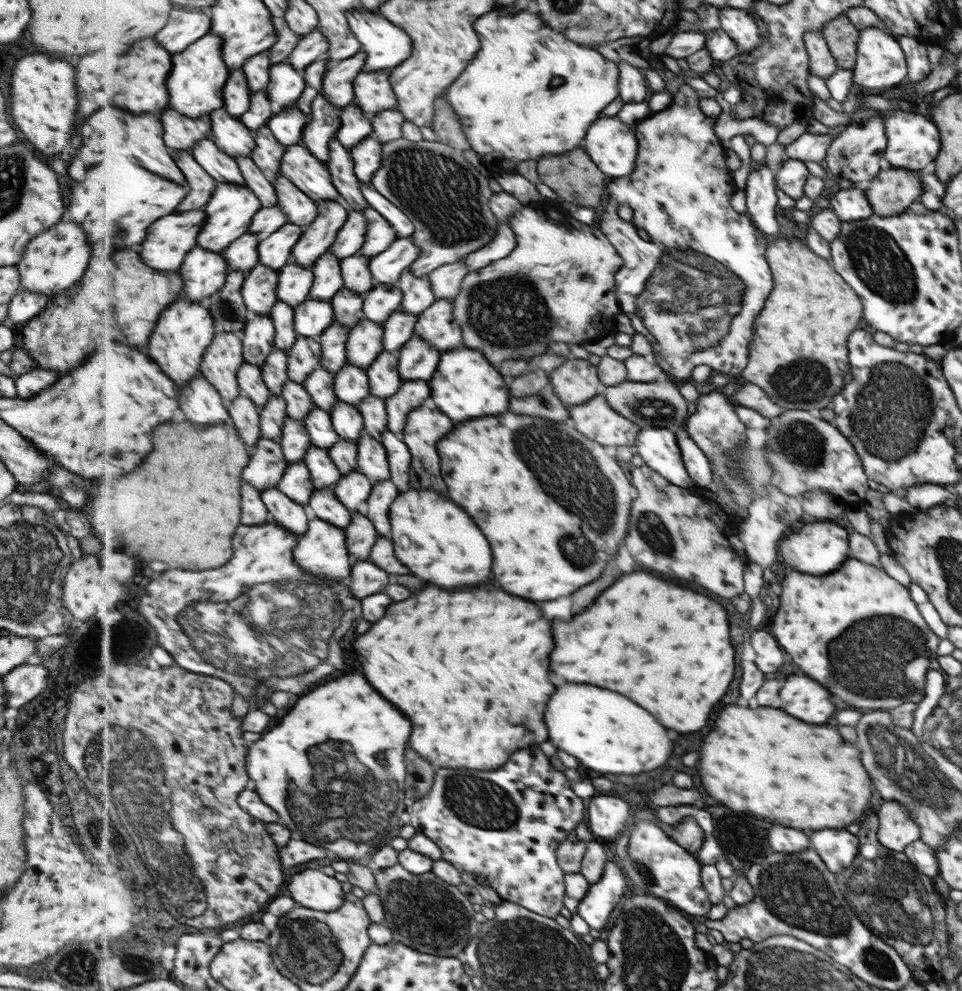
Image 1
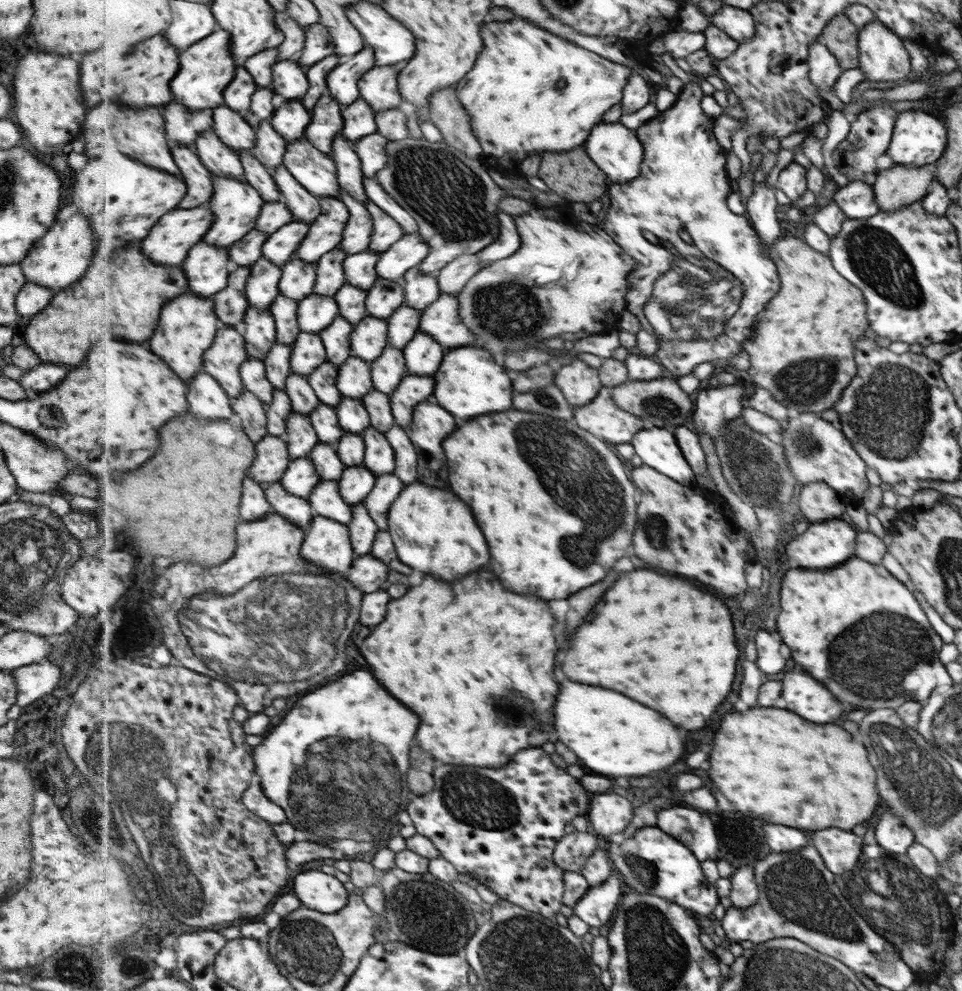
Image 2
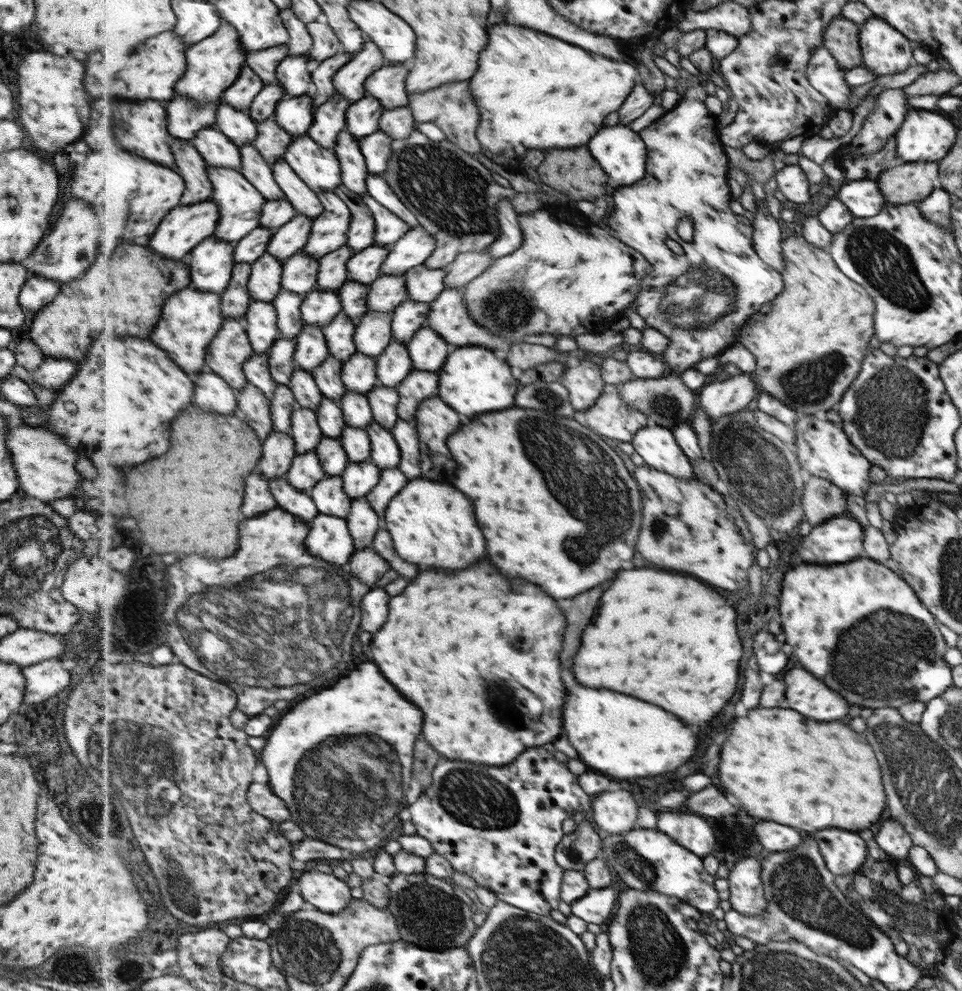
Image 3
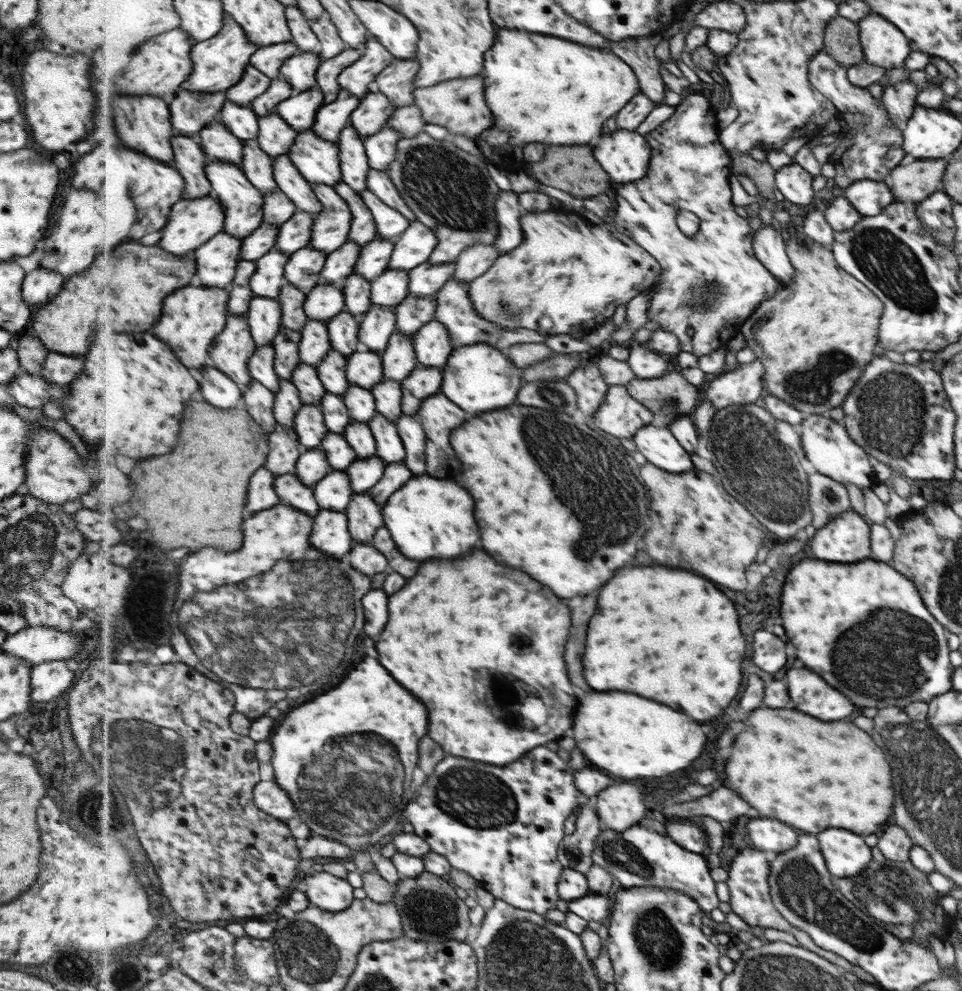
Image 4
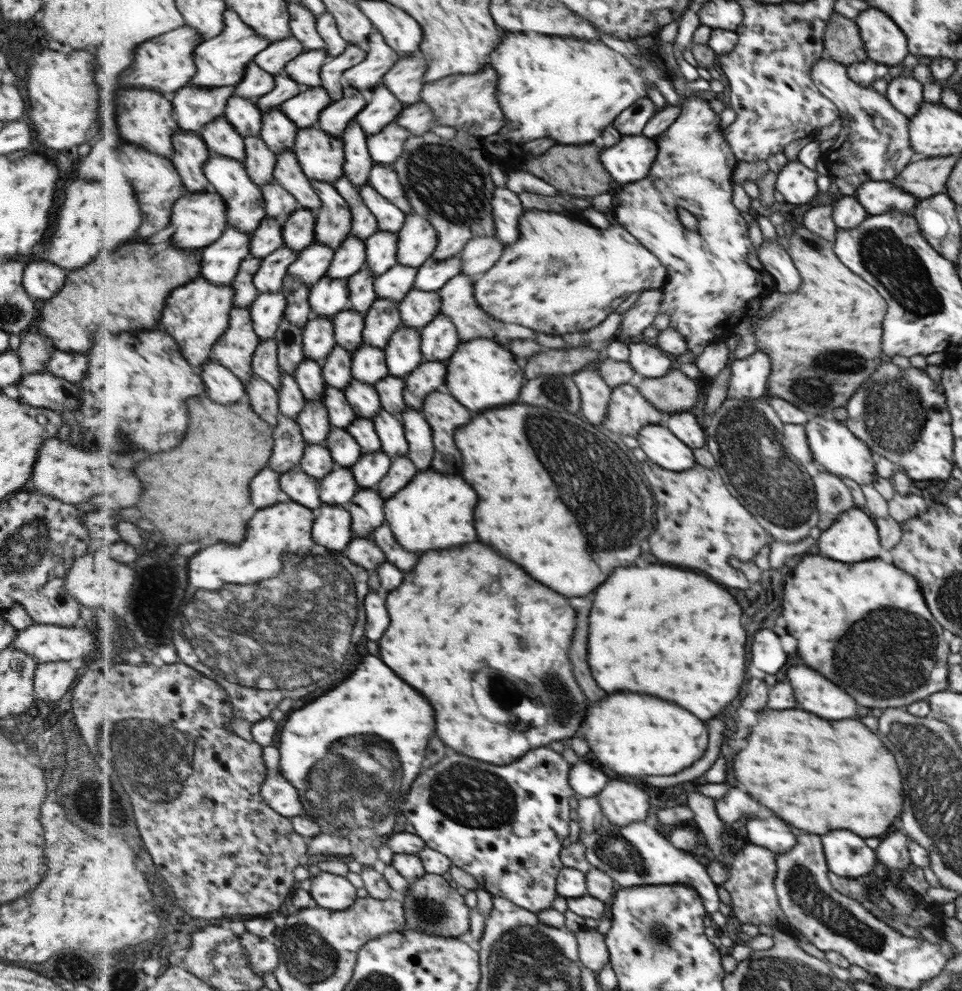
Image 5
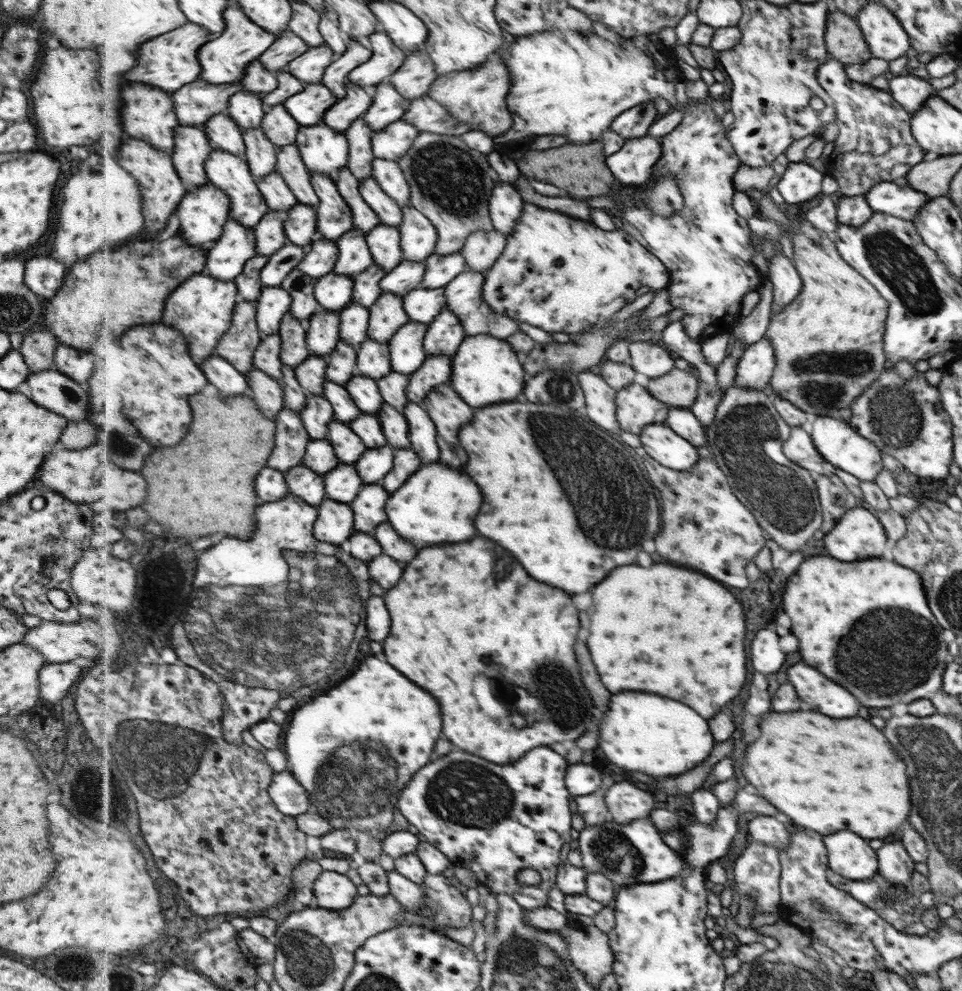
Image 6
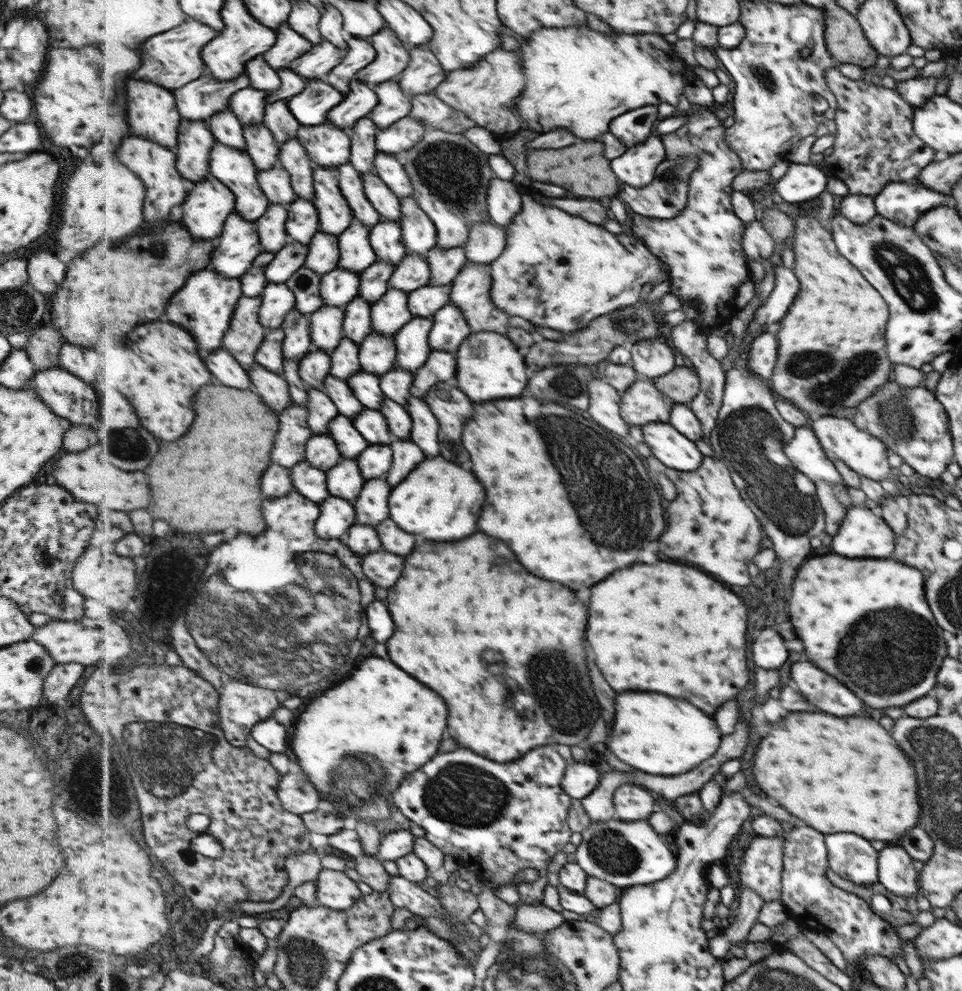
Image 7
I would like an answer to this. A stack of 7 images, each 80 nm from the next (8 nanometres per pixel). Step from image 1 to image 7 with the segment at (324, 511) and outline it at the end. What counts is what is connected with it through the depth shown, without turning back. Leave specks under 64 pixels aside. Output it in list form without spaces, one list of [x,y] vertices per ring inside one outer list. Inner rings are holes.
[[[345,459],[327,471],[329,492],[334,497],[356,501],[364,489],[366,478],[358,459]]]

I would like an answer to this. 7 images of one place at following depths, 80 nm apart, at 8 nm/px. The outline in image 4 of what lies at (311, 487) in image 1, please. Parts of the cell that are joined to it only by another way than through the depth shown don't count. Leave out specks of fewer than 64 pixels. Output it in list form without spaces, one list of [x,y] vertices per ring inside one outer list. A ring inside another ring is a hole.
[[[311,449],[303,451],[298,460],[295,474],[301,478],[304,485],[315,487],[315,485],[333,472],[327,453],[321,449]]]

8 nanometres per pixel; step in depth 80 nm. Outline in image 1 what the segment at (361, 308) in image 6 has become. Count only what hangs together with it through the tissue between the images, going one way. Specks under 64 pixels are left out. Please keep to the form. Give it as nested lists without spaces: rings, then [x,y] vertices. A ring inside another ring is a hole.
[[[339,321],[334,323],[320,336],[320,343],[323,347],[323,359],[321,367],[337,374],[343,367],[348,365],[348,338],[349,327]]]

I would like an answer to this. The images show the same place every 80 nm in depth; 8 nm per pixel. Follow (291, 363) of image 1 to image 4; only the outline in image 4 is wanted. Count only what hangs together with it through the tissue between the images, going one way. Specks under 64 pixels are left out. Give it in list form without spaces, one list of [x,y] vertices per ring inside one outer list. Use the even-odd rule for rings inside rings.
[[[309,319],[300,333],[302,334],[299,357],[301,363],[319,367],[333,349],[328,323]]]

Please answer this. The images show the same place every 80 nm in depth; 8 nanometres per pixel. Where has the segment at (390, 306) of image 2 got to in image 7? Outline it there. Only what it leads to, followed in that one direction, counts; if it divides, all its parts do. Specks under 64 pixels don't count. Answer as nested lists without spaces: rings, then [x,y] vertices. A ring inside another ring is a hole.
[[[407,253],[396,266],[396,271],[390,280],[390,288],[410,293],[431,284],[431,278],[432,266],[427,256]]]

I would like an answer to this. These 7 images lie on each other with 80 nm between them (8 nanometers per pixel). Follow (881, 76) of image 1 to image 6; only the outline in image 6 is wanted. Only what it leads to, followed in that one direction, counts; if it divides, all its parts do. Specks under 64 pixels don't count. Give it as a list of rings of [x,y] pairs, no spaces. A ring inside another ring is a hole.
[[[866,1],[854,17],[860,23],[864,41],[867,43],[873,58],[883,59],[887,62],[895,61],[896,58],[903,56],[909,50],[908,33],[888,7],[884,7],[878,1]]]

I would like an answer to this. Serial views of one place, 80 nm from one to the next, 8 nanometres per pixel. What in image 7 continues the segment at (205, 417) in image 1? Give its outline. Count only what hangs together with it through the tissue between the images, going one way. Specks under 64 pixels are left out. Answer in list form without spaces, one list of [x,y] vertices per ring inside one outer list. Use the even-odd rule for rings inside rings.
[[[223,348],[216,349],[206,356],[209,356],[207,358],[209,370],[213,370],[215,378],[221,384],[243,390],[255,388],[246,368],[243,368],[243,365],[229,350]]]

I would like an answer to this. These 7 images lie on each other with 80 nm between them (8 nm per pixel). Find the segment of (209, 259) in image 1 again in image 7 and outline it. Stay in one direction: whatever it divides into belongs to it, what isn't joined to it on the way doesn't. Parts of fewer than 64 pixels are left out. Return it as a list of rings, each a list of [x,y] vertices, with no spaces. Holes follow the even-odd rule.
[[[233,212],[217,241],[209,267],[227,278],[242,277],[265,251],[257,227],[254,222],[245,220],[243,215]]]

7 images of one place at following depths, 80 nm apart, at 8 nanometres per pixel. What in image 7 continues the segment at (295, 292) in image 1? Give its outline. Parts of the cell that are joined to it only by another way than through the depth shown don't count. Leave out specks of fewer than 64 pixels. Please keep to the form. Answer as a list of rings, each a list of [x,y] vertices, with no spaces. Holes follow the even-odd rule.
[[[320,231],[308,247],[310,251],[305,266],[321,276],[340,266],[340,238],[337,235]]]

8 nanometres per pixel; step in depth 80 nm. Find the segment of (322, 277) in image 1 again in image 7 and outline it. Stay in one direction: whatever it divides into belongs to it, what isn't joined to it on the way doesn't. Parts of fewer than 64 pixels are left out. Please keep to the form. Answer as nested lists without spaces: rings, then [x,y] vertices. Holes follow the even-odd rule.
[[[354,217],[352,226],[340,238],[341,268],[361,273],[378,261],[370,239],[372,228]]]

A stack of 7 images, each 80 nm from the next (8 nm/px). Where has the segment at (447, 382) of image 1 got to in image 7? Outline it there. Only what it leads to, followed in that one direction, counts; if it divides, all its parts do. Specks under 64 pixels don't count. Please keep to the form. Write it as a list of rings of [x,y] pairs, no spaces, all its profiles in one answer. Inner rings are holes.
[[[497,331],[472,332],[457,352],[459,386],[473,398],[473,402],[487,402],[499,398],[515,398],[521,396],[529,384],[527,364],[517,346],[507,338],[508,335]]]

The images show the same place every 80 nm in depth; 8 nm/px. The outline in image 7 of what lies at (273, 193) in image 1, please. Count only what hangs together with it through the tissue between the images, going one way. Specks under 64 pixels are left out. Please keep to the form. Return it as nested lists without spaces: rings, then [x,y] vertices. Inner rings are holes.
[[[264,122],[244,127],[244,135],[247,141],[246,152],[253,158],[259,172],[279,164],[281,146]]]

